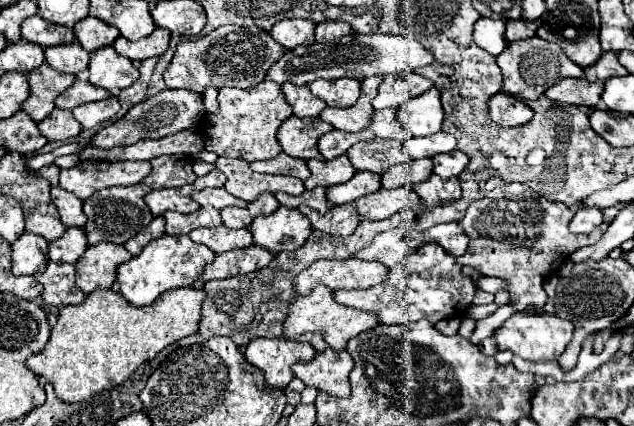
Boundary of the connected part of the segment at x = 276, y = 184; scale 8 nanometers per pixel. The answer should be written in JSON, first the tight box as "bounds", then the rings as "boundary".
{"bounds":[214,157,304,201],"boundary":[[[218,157],[214,167],[226,175],[224,189],[244,201],[254,201],[264,191],[272,191],[272,193],[286,191],[290,195],[304,193],[304,185],[300,179],[286,177],[286,175],[256,173],[250,169],[248,161],[244,161],[244,159]]]}

